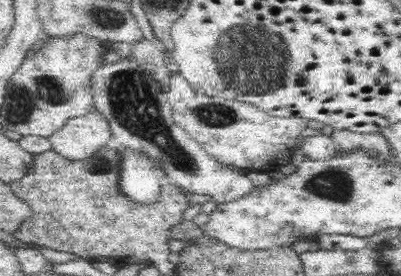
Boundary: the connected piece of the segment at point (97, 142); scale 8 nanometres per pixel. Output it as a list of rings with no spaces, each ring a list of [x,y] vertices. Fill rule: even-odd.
[[[97,109],[69,119],[57,133],[49,136],[51,149],[71,160],[96,155],[109,139],[112,139],[109,122]]]

